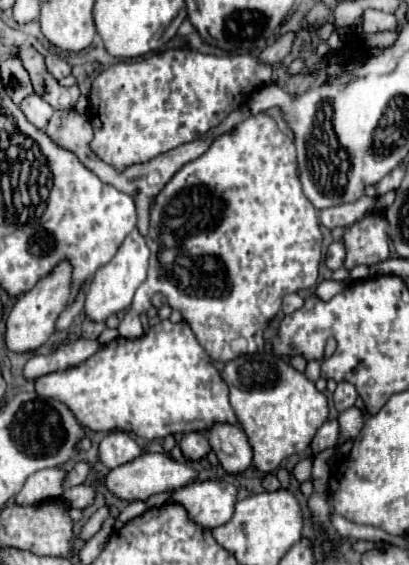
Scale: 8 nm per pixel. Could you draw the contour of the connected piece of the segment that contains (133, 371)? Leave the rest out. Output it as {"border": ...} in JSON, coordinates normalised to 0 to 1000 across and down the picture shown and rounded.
{"border":[[[394,568],[364,582],[340,600],[286,596],[271,607],[257,607],[237,625],[213,639],[169,650],[159,657],[134,657],[86,671],[86,692],[100,703],[130,703],[159,713],[188,745],[227,763],[315,763],[350,777],[394,777],[428,766],[462,763],[506,763],[526,745],[579,749],[579,738],[560,717],[560,688],[540,671],[540,660],[516,646],[511,628],[482,607],[467,579],[418,568]]]}

